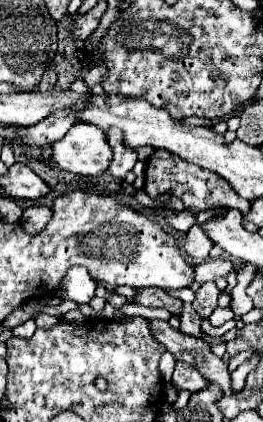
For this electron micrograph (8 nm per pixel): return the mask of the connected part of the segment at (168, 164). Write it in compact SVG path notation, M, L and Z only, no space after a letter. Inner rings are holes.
M153 151L149 161L147 161L147 171L145 171L145 193L151 199L157 199L159 195L171 191L175 197L179 197L185 205L187 211L199 213L199 211L207 211L213 205L221 205L219 197L231 195L233 187L229 189L221 189L221 187L229 187L229 183L225 183L225 179L221 179L221 175L213 173L213 171L205 171L203 167L197 167L195 163L185 163L183 159L177 159L177 155L169 155L169 151Z

